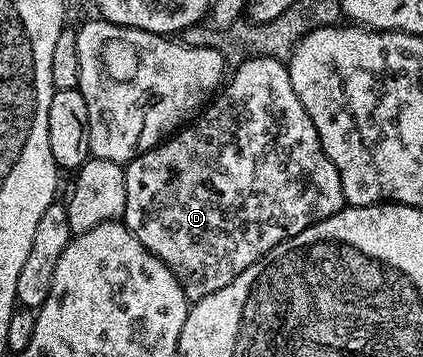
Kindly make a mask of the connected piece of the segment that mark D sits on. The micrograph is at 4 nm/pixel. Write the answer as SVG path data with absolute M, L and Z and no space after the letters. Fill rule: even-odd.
M252 56L249 60L235 65L233 72L236 73L233 74L232 81L230 76L219 95L195 119L173 132L163 144L151 148L146 154L124 165L126 210L122 223L134 234L134 238L138 238L138 242L142 242L142 246L146 246L146 250L150 250L162 262L166 262L166 266L176 275L184 296L190 302L206 298L206 294L214 294L214 290L222 290L222 286L230 286L230 282L234 282L234 278L238 278L242 270L258 262L274 246L278 246L283 240L302 234L302 230L306 230L310 225L330 218L346 204L338 170L322 150L318 130L314 130L314 122L310 122L310 114L306 114L302 102L298 102L298 94L294 94L287 63L274 56Z

